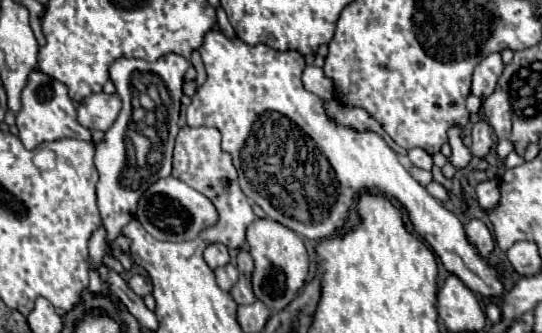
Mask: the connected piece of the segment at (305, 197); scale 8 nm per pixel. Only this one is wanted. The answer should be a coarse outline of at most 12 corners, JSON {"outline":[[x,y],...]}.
{"outline":[[211,29],[187,125],[307,239],[363,189],[483,297],[497,269],[377,133],[335,123],[301,53]]}

